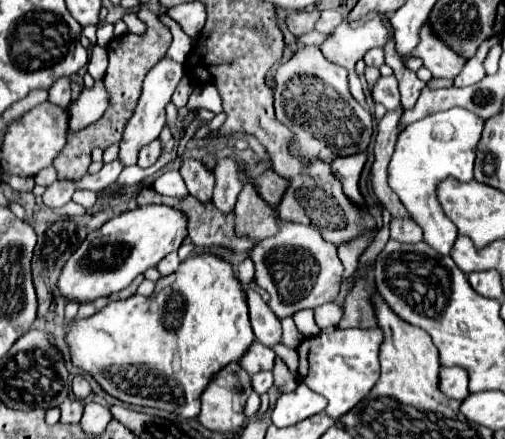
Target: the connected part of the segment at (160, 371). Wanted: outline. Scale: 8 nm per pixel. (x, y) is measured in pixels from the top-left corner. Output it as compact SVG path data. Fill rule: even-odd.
M193 255L187 261L183 261L179 265L179 269L173 275L163 277L159 283L165 283L163 287L157 287L157 291L151 297L141 297L141 295L133 295L125 301L111 301L105 309L101 309L101 313L97 313L95 317L89 317L89 321L73 321L67 325L67 343L71 347L71 361L77 369L87 371L95 377L95 381L113 397L117 397L123 403L131 403L131 405L139 405L139 407L155 407L155 409L163 409L169 411L177 417L183 419L195 419L199 415L199 407L201 407L201 393L205 391L205 387L209 385L209 381L229 363L239 361L251 347L251 343L255 341L251 323L249 323L249 313L247 313L247 303L243 297L243 285L237 281L233 267L213 255Z

